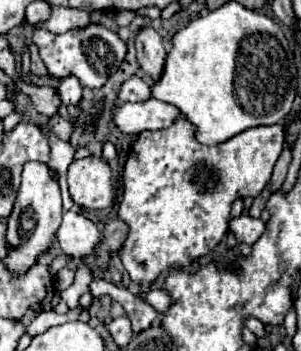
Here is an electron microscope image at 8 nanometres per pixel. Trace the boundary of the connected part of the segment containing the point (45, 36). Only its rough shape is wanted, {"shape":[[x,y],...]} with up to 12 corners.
{"shape":[[100,24],[34,32],[50,76],[102,88],[126,44]]}

